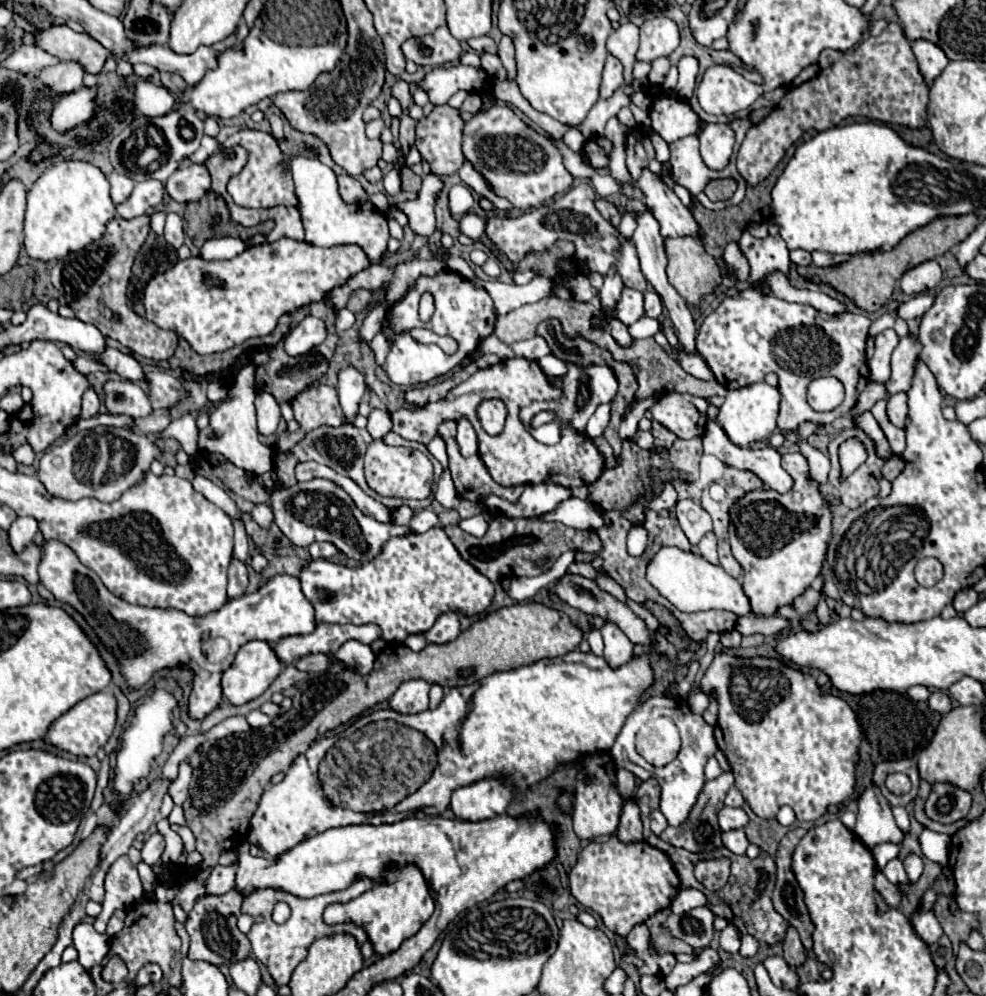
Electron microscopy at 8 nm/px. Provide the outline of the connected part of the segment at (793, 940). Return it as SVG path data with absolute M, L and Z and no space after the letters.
M790 928L786 932L786 938L784 938L784 958L786 958L786 962L792 968L802 966L804 960L806 960L806 950L804 950L804 946L800 942L800 936L798 936L795 928Z

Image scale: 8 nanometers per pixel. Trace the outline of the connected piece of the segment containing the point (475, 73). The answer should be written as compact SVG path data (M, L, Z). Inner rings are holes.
M448 66L448 68L434 68L430 70L422 80L420 88L428 94L432 104L446 104L452 94L458 90L466 92L480 92L482 84L488 84L490 78L484 70L472 68L472 66Z

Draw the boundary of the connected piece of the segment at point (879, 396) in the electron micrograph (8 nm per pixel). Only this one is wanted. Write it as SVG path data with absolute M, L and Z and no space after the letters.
M870 382L870 384L866 386L866 390L860 394L858 404L852 408L852 414L866 412L866 410L870 410L878 400L884 400L884 398L888 398L886 386L880 384L880 382Z

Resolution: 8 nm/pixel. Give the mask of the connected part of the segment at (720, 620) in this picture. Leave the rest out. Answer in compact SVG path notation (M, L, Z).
M706 610L706 612L694 612L694 614L686 614L686 612L672 612L680 626L684 628L684 632L700 642L708 636L708 632L726 632L732 630L736 624L736 616L726 612L726 610Z

